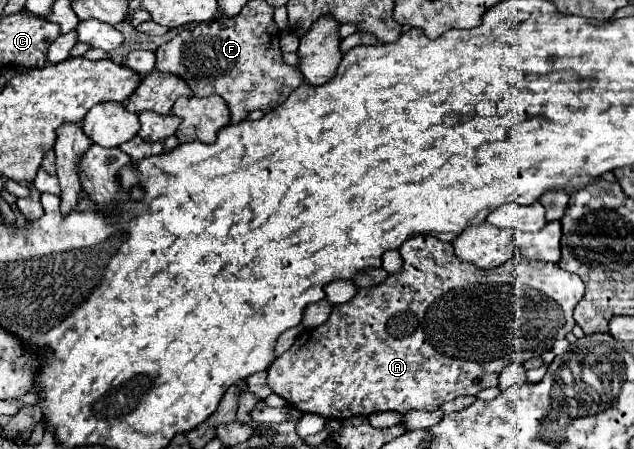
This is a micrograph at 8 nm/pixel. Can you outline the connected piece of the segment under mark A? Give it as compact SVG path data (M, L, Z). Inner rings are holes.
M417 235L417 237L407 239L401 245L399 253L403 257L403 269L399 273L389 275L387 281L383 281L377 287L359 289L351 301L333 307L329 319L323 325L303 331L295 339L293 347L271 363L271 367L267 369L267 385L271 387L273 393L283 397L289 407L299 409L303 413L317 413L317 415L321 415L325 419L339 419L339 421L343 421L347 417L353 417L353 415L371 415L371 413L379 413L379 411L411 411L411 409L435 411L445 401L451 401L451 399L455 399L459 395L477 395L483 389L497 387L499 385L497 377L509 363L525 363L531 357L543 355L545 351L551 349L551 345L557 339L563 339L575 327L573 307L583 297L585 283L577 275L563 271L555 263L531 263L523 255L513 255L513 259L509 259L509 263L503 263L497 269L487 269L485 271L485 269L473 267L471 263L459 261L453 255L451 243L439 241L433 235Z

